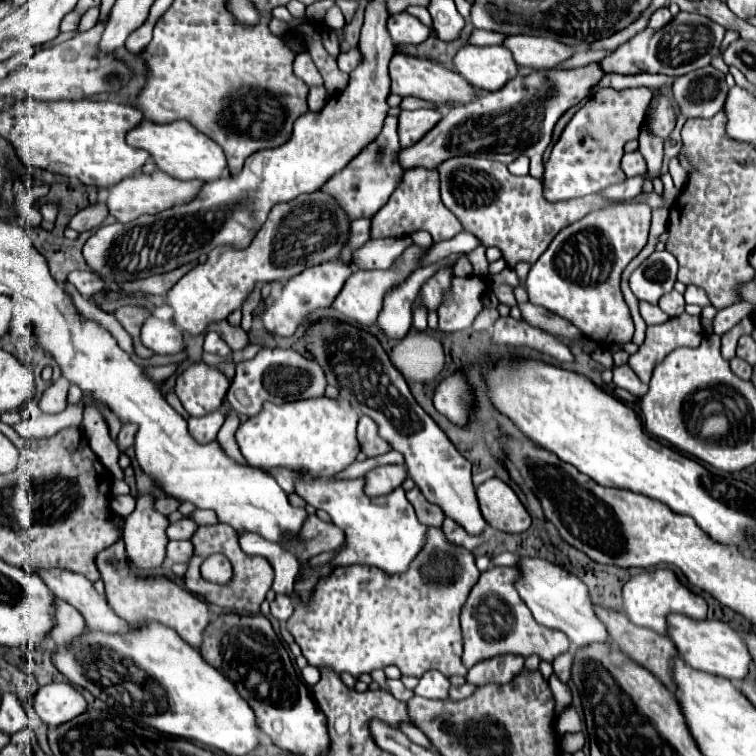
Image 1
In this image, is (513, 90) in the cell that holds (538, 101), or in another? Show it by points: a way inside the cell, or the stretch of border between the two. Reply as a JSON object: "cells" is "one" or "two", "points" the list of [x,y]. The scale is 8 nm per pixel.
{"cells":"one","points":[[516,96]]}

